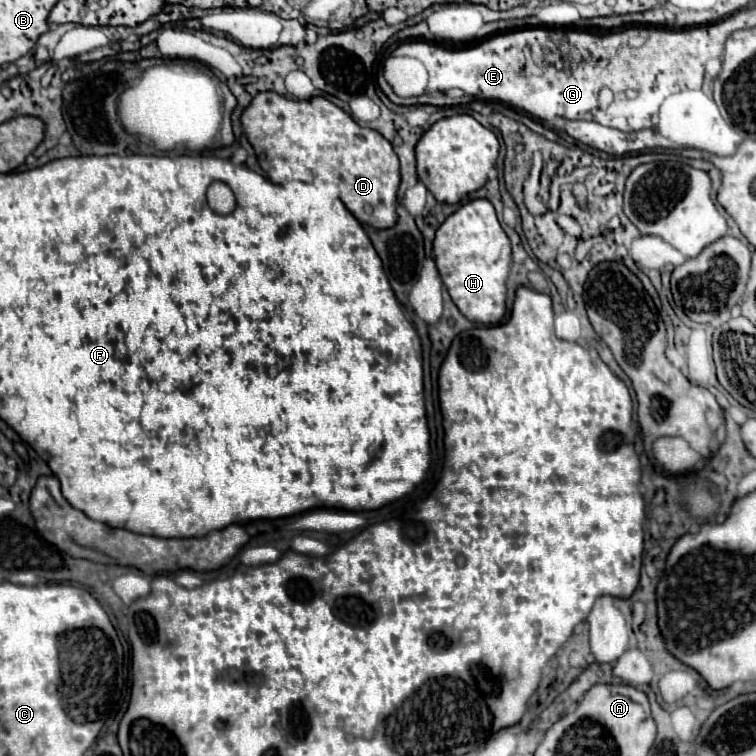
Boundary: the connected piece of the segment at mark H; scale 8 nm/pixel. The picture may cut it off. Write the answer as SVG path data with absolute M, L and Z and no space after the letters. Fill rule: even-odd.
M477 198L453 212L435 232L435 264L459 312L481 324L497 324L505 314L505 280L511 266L511 244L489 200Z

